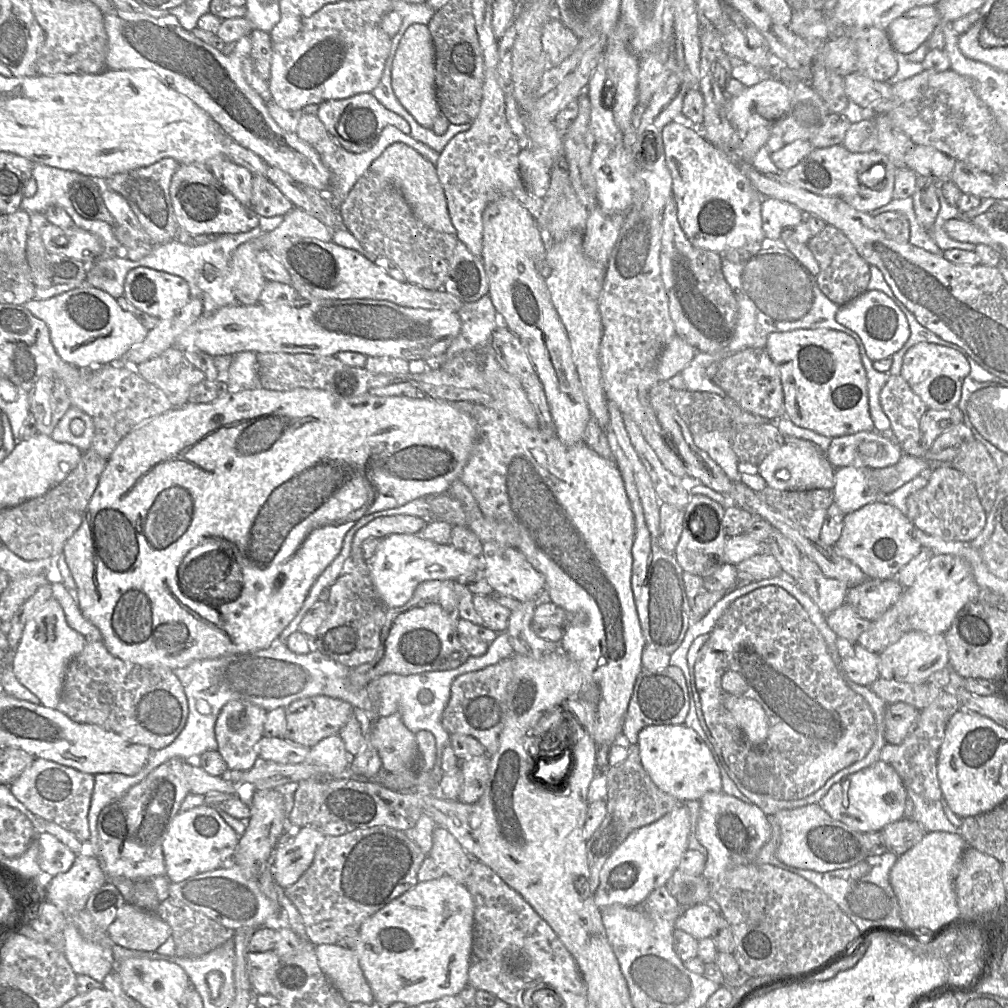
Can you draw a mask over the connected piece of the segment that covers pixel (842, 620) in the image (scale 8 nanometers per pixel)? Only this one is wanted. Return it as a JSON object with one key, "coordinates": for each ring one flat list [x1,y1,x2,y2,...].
{"coordinates":[[847,603,826,615,826,622,838,637,851,643,856,643,859,635,867,630,871,623,857,615]]}

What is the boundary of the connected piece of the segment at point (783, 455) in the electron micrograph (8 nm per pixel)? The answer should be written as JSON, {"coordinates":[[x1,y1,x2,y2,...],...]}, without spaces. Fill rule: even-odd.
{"coordinates":[[785,442,781,447,768,454,757,466,758,474,766,481,767,486,779,490,832,490,836,468,817,448,819,447,799,447]]}

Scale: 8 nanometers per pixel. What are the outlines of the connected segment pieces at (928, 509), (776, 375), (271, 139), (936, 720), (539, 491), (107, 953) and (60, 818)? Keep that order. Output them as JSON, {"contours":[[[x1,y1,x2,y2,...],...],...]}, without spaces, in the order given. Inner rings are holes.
{"contours":[[[938,464,938,467,932,470,926,486,908,496,906,516,915,527,926,534,946,541,970,542,984,528,987,514,974,484,949,464]],[[746,348,712,363,706,370,708,378,719,386,743,410,770,420,785,416,781,375,766,348]],[[114,10,104,14,104,27,107,34,106,67,114,70,146,70,158,76,169,88,187,96,211,118,235,142,261,157,269,166,279,168,294,180,312,187,318,192,327,190,330,185,330,172,323,164,321,156,313,146,302,141,296,133,284,131,272,118,262,97,245,80,242,62,250,57,249,35,241,37,233,44,233,52,225,55,203,42,184,29,179,18,173,15,154,18,143,13,130,13]],[[945,689,937,699,920,710,918,722,901,744,886,743,881,750,880,760,895,769,906,789,914,791,928,802,942,800,943,794,937,768,939,751,949,720,961,708,957,695,949,689]],[[477,404,474,408,471,408,470,415,476,423,478,436,459,476,459,480,467,486,483,515,495,520,508,522,516,529,519,534,519,545,516,549,544,576,546,599,574,614,570,623,563,628,563,636,558,646,562,652,577,663,581,672,582,686,576,697,583,707,582,720,585,729,598,746,607,745,610,747,621,739,623,723,634,684,637,676,643,669,641,657,646,645,631,587,631,549,635,534,634,517,621,474,613,460,598,455,584,442,566,445,560,440,556,432,546,430,542,427,536,429,529,428,504,410,497,410]],[[68,921,62,932,64,955,76,975,87,975,99,983,114,970,112,944,84,939,76,927]],[[35,758,32,764,9,785,9,789,12,794,33,814,46,821,54,822,72,833,79,841,86,843,90,838,88,811,94,783,94,776,91,774,80,772,76,769,50,760]]]}

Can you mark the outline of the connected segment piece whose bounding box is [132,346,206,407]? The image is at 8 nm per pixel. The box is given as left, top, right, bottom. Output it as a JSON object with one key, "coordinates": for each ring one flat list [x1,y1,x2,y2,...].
{"coordinates":[[175,346,132,367,142,378,160,388,174,407,186,405,191,388,206,379]]}

